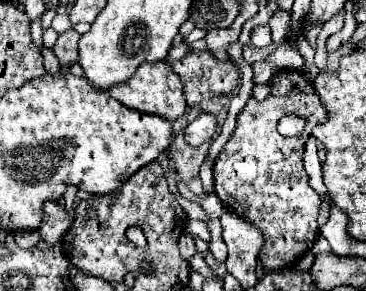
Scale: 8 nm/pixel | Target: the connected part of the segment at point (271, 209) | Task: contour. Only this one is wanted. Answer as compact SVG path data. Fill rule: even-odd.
M275 70L267 82L271 94L259 102L251 98L237 116L237 126L215 160L215 194L225 204L223 208L255 224L263 238L263 256L259 260L271 270L291 266L301 252L311 250L319 236L319 194L309 186L309 176L303 168L305 142L313 126L327 122L313 82L299 70ZM285 114L305 116L307 126L295 138L285 138L277 132L277 122Z

